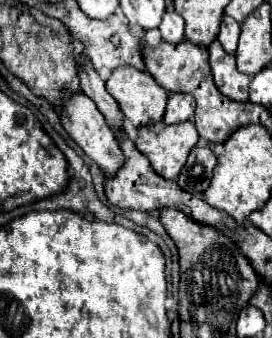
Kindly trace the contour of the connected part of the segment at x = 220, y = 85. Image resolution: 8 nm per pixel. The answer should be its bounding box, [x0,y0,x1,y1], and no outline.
[208,40,250,102]

